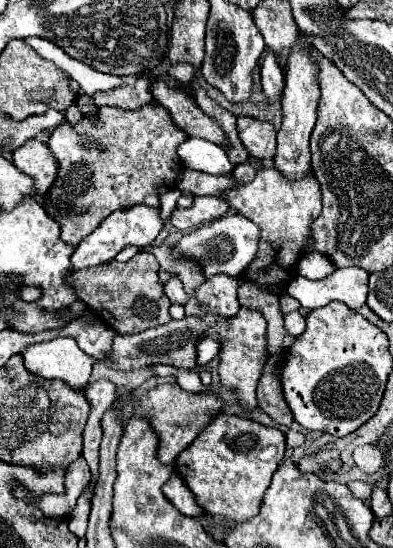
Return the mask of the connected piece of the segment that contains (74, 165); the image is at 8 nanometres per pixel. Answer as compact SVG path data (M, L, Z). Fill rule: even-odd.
M155 103L139 107L139 111L99 107L93 119L81 117L77 125L65 121L55 127L47 145L59 163L59 171L45 195L51 197L51 205L45 205L45 211L59 221L63 241L75 247L115 209L129 209L131 205L151 205L157 209L159 197L175 187L183 171L177 147L187 139L183 129L175 129L171 113ZM87 141L93 141L95 147L87 147ZM57 203L79 209L79 215L67 213L63 217L55 213Z

